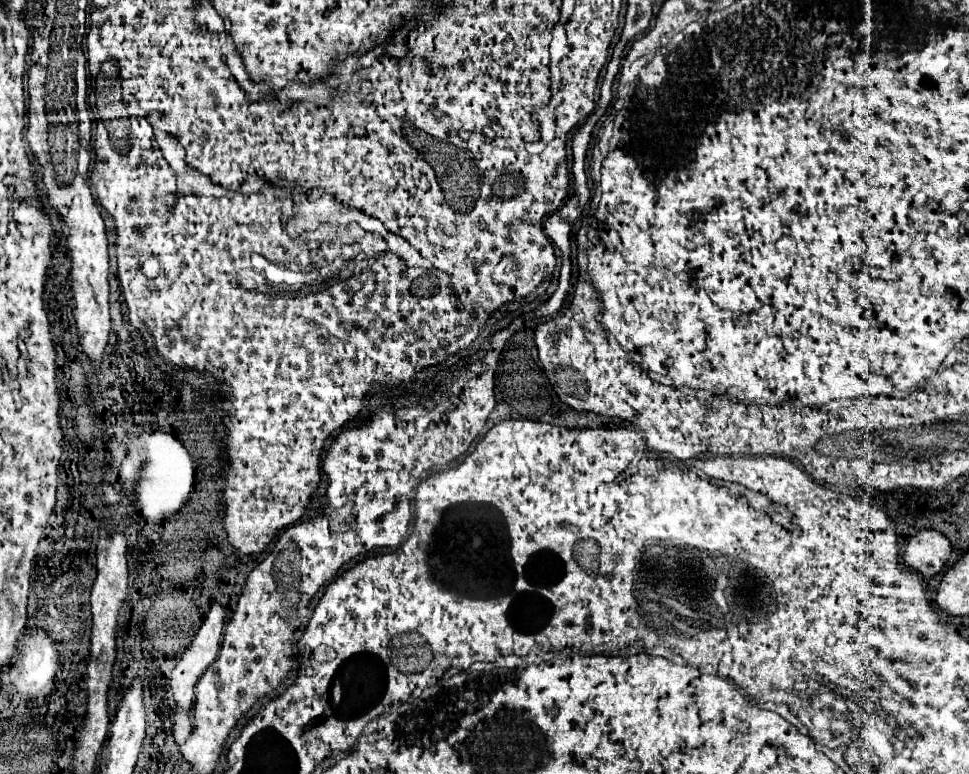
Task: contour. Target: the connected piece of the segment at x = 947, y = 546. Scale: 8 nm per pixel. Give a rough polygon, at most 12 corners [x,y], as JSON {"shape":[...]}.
{"shape":[[920,530],[904,564],[924,576],[938,574],[952,542],[938,530]]}

